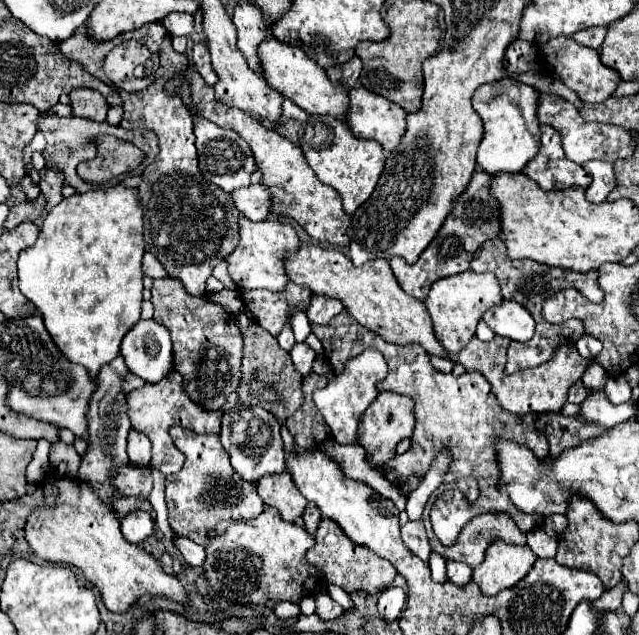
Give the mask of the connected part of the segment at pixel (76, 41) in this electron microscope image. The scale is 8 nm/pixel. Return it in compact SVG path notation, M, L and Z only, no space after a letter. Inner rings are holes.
M80 27L72 37L66 41L60 41L60 51L70 61L80 63L90 75L94 75L100 81L106 81L106 75L102 73L102 59L104 55L114 47L116 41L92 41L86 37L86 31Z

